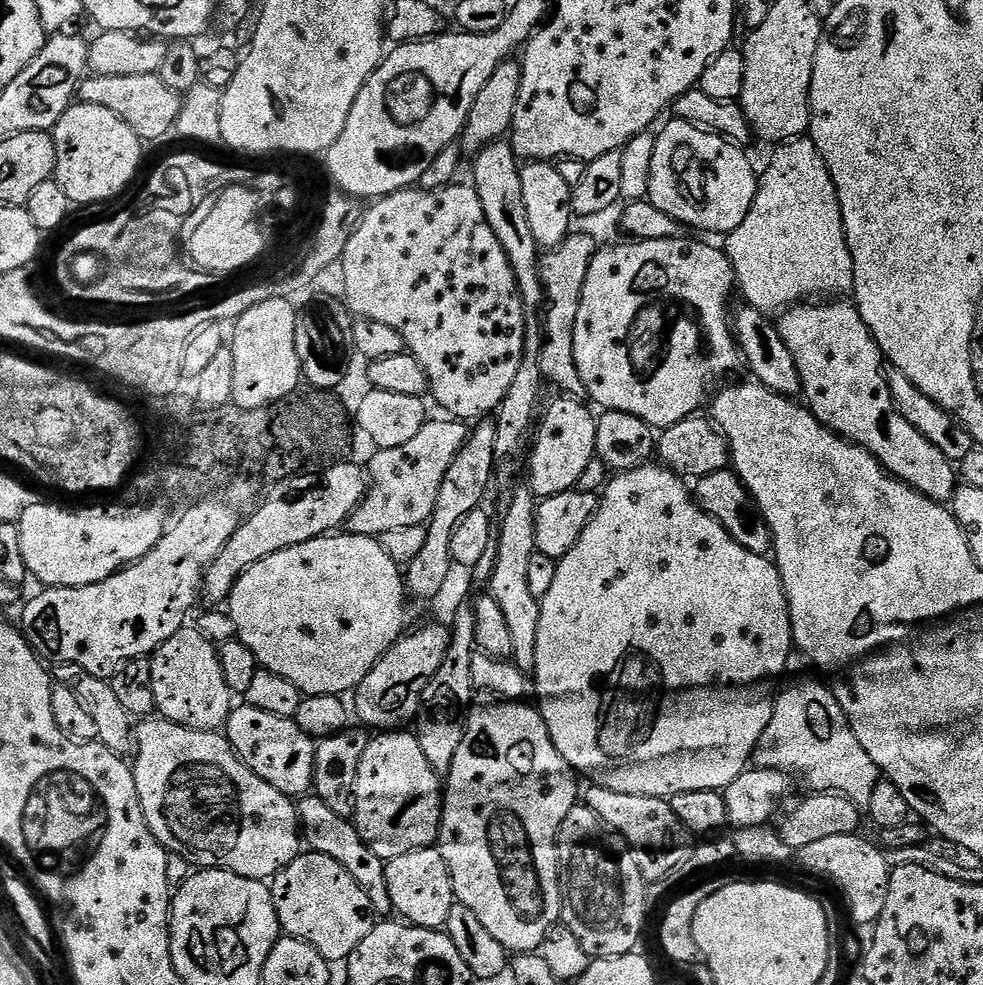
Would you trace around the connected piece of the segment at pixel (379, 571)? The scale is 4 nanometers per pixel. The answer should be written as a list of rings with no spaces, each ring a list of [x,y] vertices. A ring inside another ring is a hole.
[[[329,534],[314,538],[310,542],[302,542],[298,546],[290,546],[286,550],[278,550],[274,554],[262,558],[262,562],[247,568],[236,579],[236,585],[232,587],[232,595],[226,601],[226,611],[229,616],[234,618],[236,639],[241,640],[246,646],[250,646],[250,650],[254,650],[254,658],[260,668],[270,670],[274,674],[282,674],[282,678],[294,682],[294,686],[298,686],[298,690],[304,696],[330,694],[343,697],[344,692],[355,693],[362,678],[366,678],[366,674],[370,674],[374,665],[396,645],[401,636],[405,635],[406,629],[409,627],[409,625],[407,626],[408,603],[410,603],[410,597],[406,591],[406,580],[402,575],[401,565],[396,564],[394,558],[390,558],[390,554],[386,554],[386,550],[382,550],[379,539],[371,536]]]

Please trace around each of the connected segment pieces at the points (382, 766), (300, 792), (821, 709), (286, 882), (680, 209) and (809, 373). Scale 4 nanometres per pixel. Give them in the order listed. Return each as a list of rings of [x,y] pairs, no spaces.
[[[384,730],[379,734],[373,735],[366,746],[366,754],[362,754],[362,762],[358,765],[358,782],[356,783],[356,815],[354,823],[358,834],[382,858],[385,862],[398,858],[398,854],[410,854],[410,850],[419,848],[433,847],[440,838],[440,816],[444,812],[444,793],[442,791],[441,777],[437,776],[436,771],[426,762],[426,754],[422,754],[422,746],[418,746],[418,738],[408,730]]]
[[[247,702],[233,707],[228,716],[226,735],[237,756],[244,765],[254,770],[258,778],[270,782],[282,794],[293,798],[303,798],[313,791],[314,762],[317,741],[296,725],[295,719],[287,716],[266,714],[266,710],[251,708]]]
[[[792,680],[776,696],[770,726],[762,734],[752,755],[757,768],[776,768],[793,777],[804,776],[809,789],[817,793],[834,792],[850,798],[857,806],[866,806],[882,779],[874,758],[862,750],[862,742],[854,734],[842,706],[834,698],[827,683],[816,680]]]
[[[308,850],[297,856],[294,862],[290,862],[290,866],[283,868],[277,876],[271,877],[270,887],[281,929],[287,935],[315,946],[318,954],[322,954],[329,962],[347,961],[348,956],[354,954],[358,942],[362,942],[362,938],[366,938],[366,934],[370,934],[370,930],[378,923],[370,898],[366,898],[366,890],[362,890],[362,886],[354,882],[354,878],[350,878],[347,870],[334,862],[334,858],[321,852]]]
[[[669,119],[669,124],[661,132],[655,133],[654,162],[650,162],[650,190],[647,199],[662,214],[670,214],[685,229],[697,228],[700,232],[721,232],[727,234],[738,230],[742,222],[746,222],[746,214],[750,214],[756,201],[758,187],[758,168],[743,152],[739,143],[727,140],[716,132],[709,132],[685,120]]]
[[[805,302],[803,304],[795,305],[783,313],[779,317],[778,327],[782,334],[782,342],[786,342],[786,346],[790,346],[790,354],[794,354],[794,362],[798,362],[798,372],[802,378],[802,396],[806,401],[808,407],[814,415],[818,418],[818,422],[822,422],[828,427],[831,432],[838,433],[839,436],[844,437],[845,440],[851,440],[852,443],[857,444],[860,448],[865,448],[875,460],[879,460],[880,465],[885,468],[890,475],[901,480],[903,484],[908,484],[910,487],[918,490],[924,496],[930,498],[934,502],[947,505],[952,497],[956,494],[958,487],[958,468],[953,461],[946,458],[946,454],[942,454],[942,450],[938,450],[938,446],[934,446],[934,442],[930,442],[922,434],[918,432],[902,416],[898,410],[898,406],[892,397],[892,391],[888,385],[888,372],[886,371],[886,357],[884,352],[878,346],[878,342],[874,338],[874,334],[866,326],[866,322],[862,318],[862,314],[857,310],[855,303],[852,302]]]

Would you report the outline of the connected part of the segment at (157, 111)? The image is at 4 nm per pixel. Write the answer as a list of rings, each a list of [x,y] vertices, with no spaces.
[[[118,74],[117,76],[89,75],[81,80],[78,89],[78,100],[82,104],[93,104],[118,114],[138,134],[141,141],[160,140],[167,132],[176,127],[176,119],[180,117],[182,103],[181,93],[175,92],[166,82],[162,82],[159,74]]]

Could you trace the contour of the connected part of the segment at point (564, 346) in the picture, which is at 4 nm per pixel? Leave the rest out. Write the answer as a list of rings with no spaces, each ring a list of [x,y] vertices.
[[[579,230],[573,231],[563,240],[557,248],[549,248],[540,257],[540,281],[544,287],[546,311],[542,316],[542,335],[544,344],[540,348],[540,365],[545,381],[556,388],[561,388],[561,393],[572,398],[580,398],[585,395],[584,383],[578,374],[578,366],[574,362],[574,326],[578,322],[578,306],[582,302],[582,290],[586,286],[586,274],[590,270],[592,257],[598,251],[598,243],[592,236],[587,236]]]

